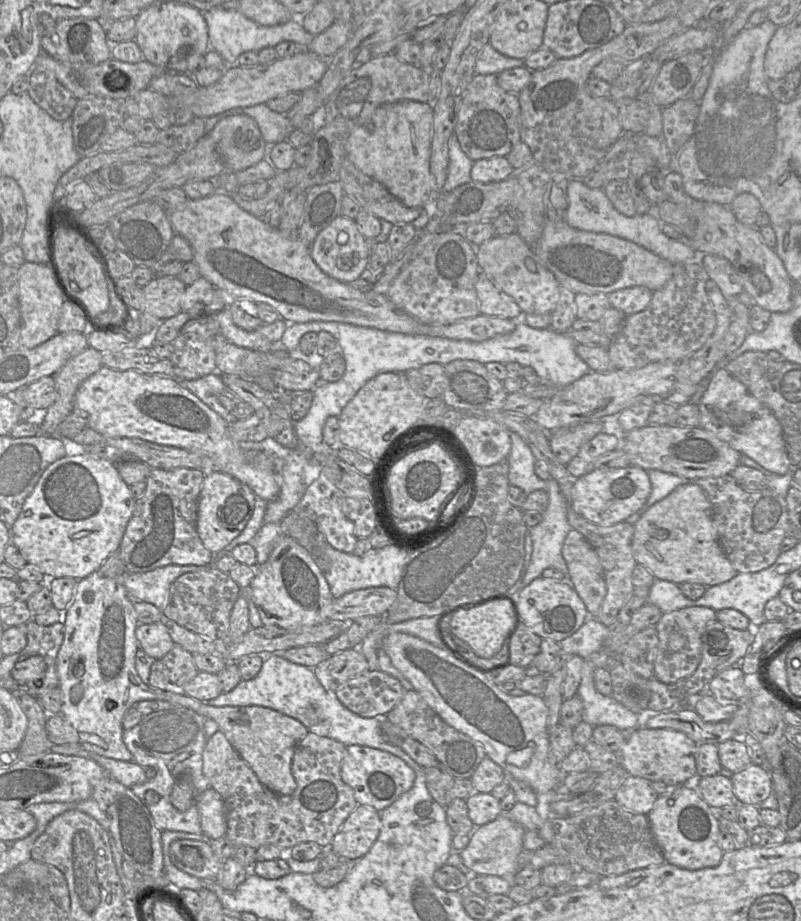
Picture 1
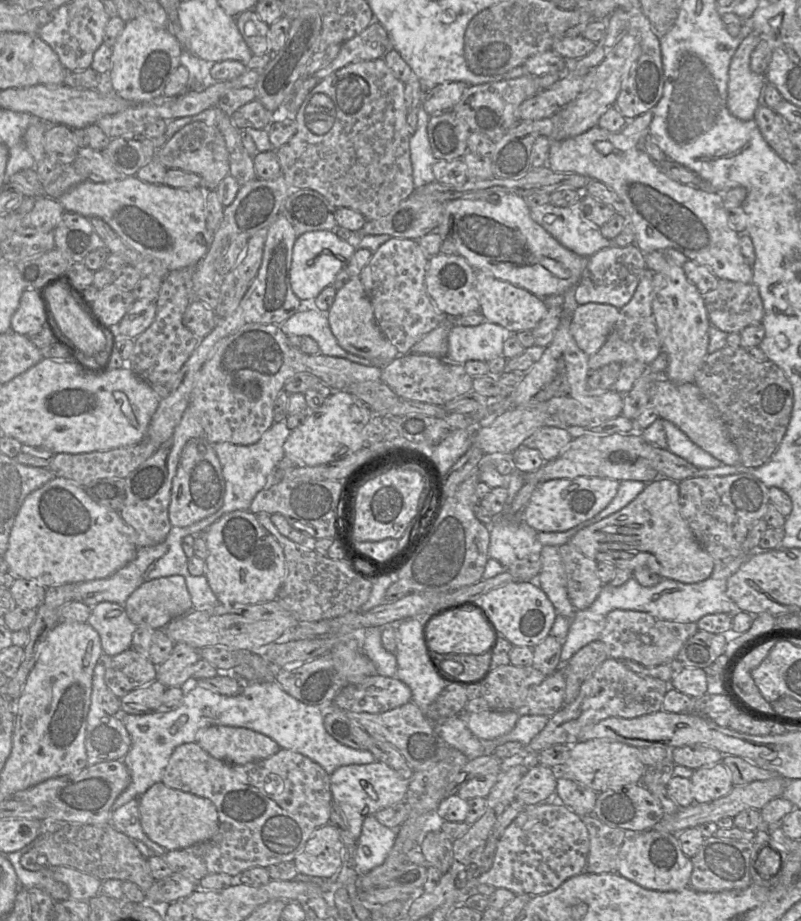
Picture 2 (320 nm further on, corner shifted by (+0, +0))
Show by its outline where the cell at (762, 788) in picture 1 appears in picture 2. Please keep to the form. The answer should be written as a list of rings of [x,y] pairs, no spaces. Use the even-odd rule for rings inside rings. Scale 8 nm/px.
[[[722,762],[694,770],[690,782],[695,803],[717,800],[734,788],[731,774]]]

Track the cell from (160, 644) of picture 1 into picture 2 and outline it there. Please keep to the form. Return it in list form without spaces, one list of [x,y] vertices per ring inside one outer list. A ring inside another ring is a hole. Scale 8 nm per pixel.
[[[101,602],[92,607],[86,621],[99,634],[103,654],[115,656],[131,649],[132,636],[138,626],[124,611],[124,606],[113,602]]]

